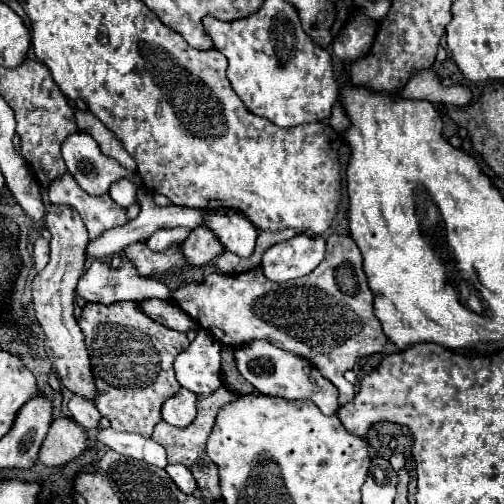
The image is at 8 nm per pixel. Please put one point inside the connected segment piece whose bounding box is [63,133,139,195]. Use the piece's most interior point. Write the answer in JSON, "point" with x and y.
{"point":[94,172]}

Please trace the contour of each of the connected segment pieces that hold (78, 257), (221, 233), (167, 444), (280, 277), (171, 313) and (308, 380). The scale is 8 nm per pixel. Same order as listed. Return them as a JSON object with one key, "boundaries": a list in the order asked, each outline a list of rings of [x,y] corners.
{"boundaries":[[[[51,205],[45,215],[45,225],[51,231],[51,261],[49,265],[37,273],[33,279],[33,309],[39,325],[45,331],[45,351],[51,359],[51,365],[55,373],[59,375],[61,383],[73,391],[83,393],[85,397],[95,399],[95,387],[93,387],[93,373],[89,365],[89,355],[83,343],[83,331],[77,325],[75,313],[73,313],[73,301],[75,301],[75,285],[79,277],[83,275],[83,263],[85,263],[85,247],[87,247],[87,229],[79,217],[79,213],[73,207],[67,205]]],[[[227,213],[227,215],[207,215],[205,227],[209,227],[225,249],[233,251],[239,257],[251,257],[255,249],[257,229],[253,223],[243,217],[241,213]]],[[[219,387],[215,393],[197,399],[197,417],[195,417],[195,421],[189,427],[175,427],[175,425],[169,425],[169,423],[161,421],[161,423],[155,425],[155,431],[153,431],[153,439],[159,445],[165,447],[169,463],[183,463],[185,467],[189,467],[189,471],[193,473],[193,477],[195,477],[195,481],[197,481],[197,485],[199,485],[199,489],[201,489],[201,493],[203,493],[205,499],[215,499],[215,501],[221,499],[221,493],[219,493],[219,477],[215,473],[215,465],[211,465],[211,459],[205,453],[205,443],[207,443],[207,437],[209,437],[211,427],[215,423],[217,411],[225,403],[231,403],[235,397],[237,395],[231,393],[227,387]]],[[[301,233],[289,241],[277,243],[263,255],[263,275],[269,281],[289,281],[311,273],[325,257],[325,239]]],[[[147,299],[147,301],[139,301],[139,307],[147,317],[159,321],[161,325],[167,325],[169,329],[179,329],[187,333],[193,327],[193,319],[185,311],[181,311],[181,307],[175,301]]],[[[255,339],[249,345],[241,345],[235,349],[235,361],[239,373],[263,395],[277,395],[277,397],[287,397],[287,399],[311,399],[315,405],[331,415],[337,413],[339,403],[337,403],[337,387],[325,379],[307,359],[293,355],[289,351],[283,351],[275,345],[271,345],[265,339]]]]}

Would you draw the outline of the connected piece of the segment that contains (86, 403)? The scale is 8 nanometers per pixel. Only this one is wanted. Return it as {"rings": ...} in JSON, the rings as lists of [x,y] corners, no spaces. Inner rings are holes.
{"rings":[[[73,395],[71,401],[69,401],[69,411],[71,411],[73,419],[75,419],[81,427],[85,427],[85,429],[97,429],[101,415],[99,415],[99,411],[95,409],[95,405],[93,405],[91,399],[85,399],[85,397],[81,397],[81,395]]]}

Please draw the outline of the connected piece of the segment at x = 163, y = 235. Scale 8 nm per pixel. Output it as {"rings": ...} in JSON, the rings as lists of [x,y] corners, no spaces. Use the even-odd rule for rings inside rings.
{"rings":[[[183,227],[160,229],[149,237],[147,245],[155,252],[163,252],[163,249],[167,249],[171,245],[183,243],[187,239],[187,235],[189,235],[189,229],[183,229]]]}

